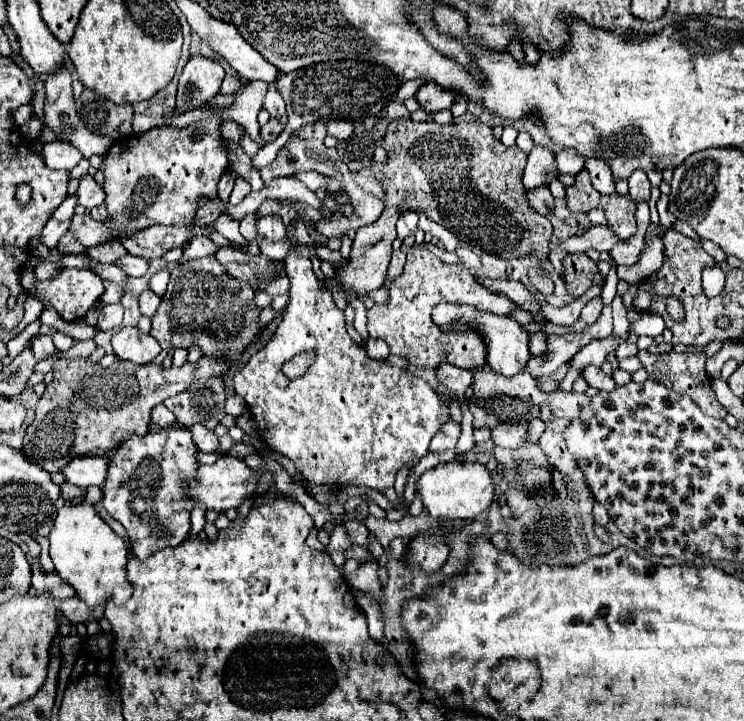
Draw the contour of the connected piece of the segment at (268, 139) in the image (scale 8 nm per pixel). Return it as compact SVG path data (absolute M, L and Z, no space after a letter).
M270 119L264 127L260 127L260 137L262 137L264 145L272 143L282 133L282 129L284 129L284 125L278 119Z

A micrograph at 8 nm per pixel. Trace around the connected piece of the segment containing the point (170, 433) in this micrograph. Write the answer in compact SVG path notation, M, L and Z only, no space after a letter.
M172 423L168 427L150 429L148 435L130 435L108 455L108 477L102 485L102 505L104 509L124 525L126 533L132 539L132 555L140 561L148 559L148 555L166 549L176 547L190 535L190 511L194 509L192 499L184 495L184 487L194 481L196 471L200 467L200 461L196 459L198 447L188 431L188 427L182 427L178 423Z

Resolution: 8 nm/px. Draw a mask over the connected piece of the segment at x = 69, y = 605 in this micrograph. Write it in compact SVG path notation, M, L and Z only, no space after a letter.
M72 597L72 599L64 599L64 601L56 601L56 607L58 611L70 621L70 623L86 623L90 619L94 619L94 613L92 609L82 603L80 599Z

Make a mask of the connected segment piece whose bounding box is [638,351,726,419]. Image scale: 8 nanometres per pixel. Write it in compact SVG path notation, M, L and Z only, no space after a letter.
M638 351L638 357L640 357L640 361L644 363L644 369L648 371L650 379L668 385L668 389L684 391L686 395L690 395L690 399L692 399L706 415L718 417L718 419L724 419L724 417L726 417L724 407L718 403L714 391L710 389L710 379L708 379L706 369L704 369L704 361L706 361L704 353L676 353L676 351L670 351L670 353L664 353L664 355L654 355L654 353L650 353L650 351Z

